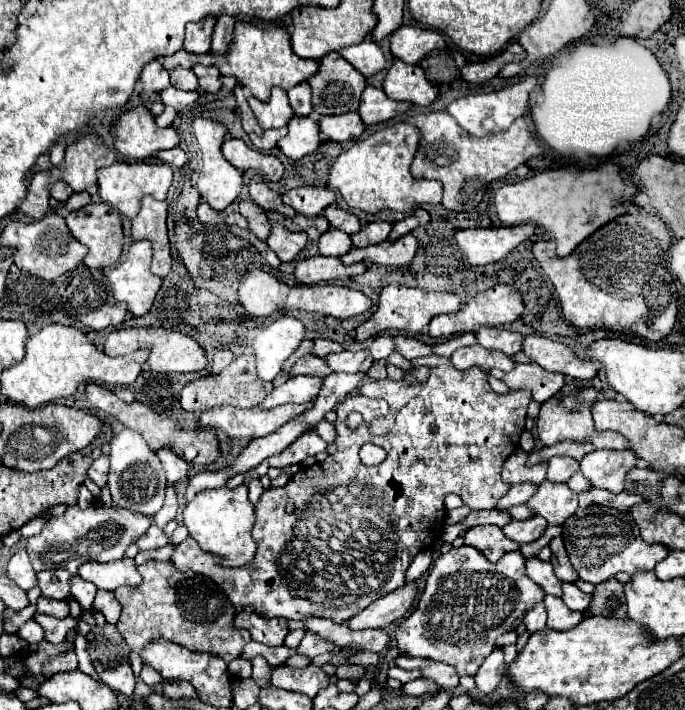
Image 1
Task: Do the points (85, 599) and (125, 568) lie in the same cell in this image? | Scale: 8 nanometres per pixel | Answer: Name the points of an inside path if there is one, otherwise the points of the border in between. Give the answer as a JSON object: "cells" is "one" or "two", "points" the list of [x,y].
{"cells":"two","points":[[77,576],[82,577],[82,579],[85,579],[86,581],[90,581],[90,583],[93,583],[99,590]]}

